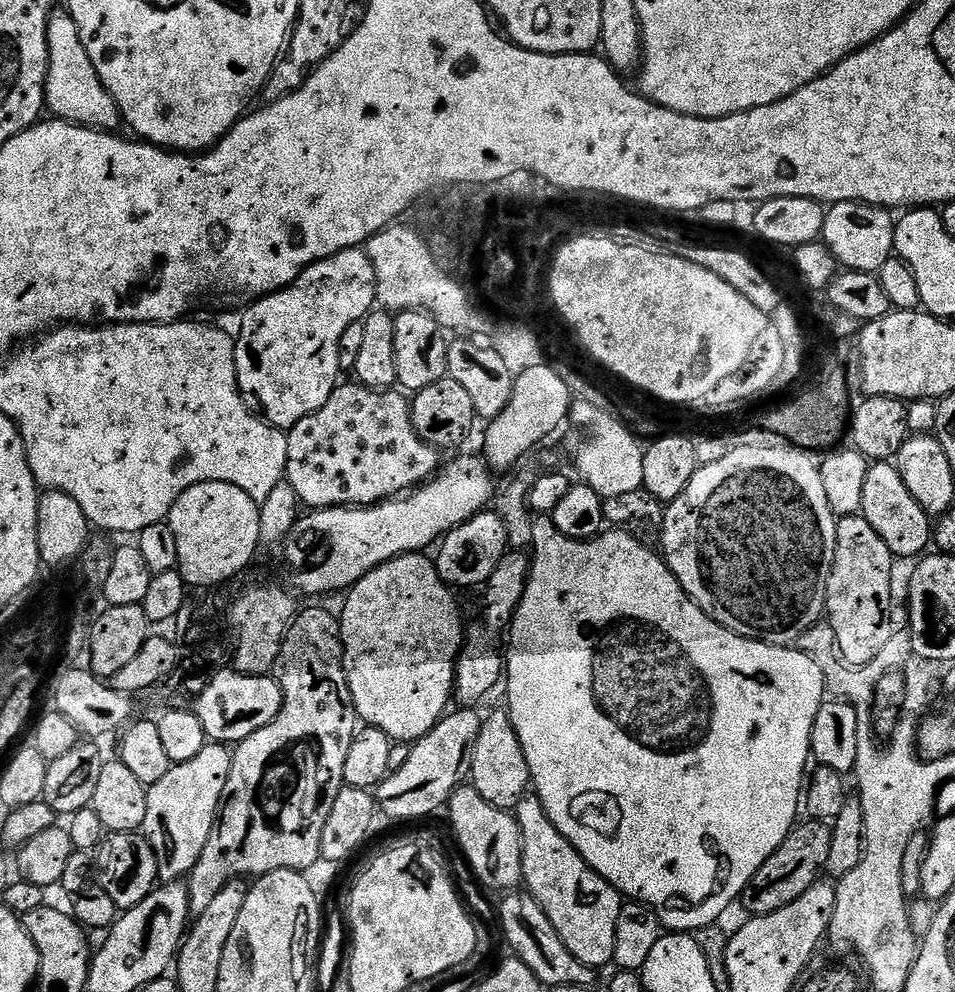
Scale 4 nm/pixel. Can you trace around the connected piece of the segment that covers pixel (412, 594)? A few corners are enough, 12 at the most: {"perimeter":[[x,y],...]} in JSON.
{"perimeter":[[427,555],[338,612],[357,717],[393,742],[449,711],[466,639]]}

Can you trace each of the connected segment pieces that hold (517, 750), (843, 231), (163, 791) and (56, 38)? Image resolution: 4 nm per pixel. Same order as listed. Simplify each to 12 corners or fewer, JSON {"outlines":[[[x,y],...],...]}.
{"outlines":[[[507,711],[481,719],[470,784],[515,809],[529,791],[526,754]],[[842,202],[824,214],[837,265],[879,273],[894,256],[886,208]],[[208,742],[148,788],[156,875],[187,877],[210,838],[232,752]],[[66,10],[48,23],[47,111],[117,131],[122,117]]]}

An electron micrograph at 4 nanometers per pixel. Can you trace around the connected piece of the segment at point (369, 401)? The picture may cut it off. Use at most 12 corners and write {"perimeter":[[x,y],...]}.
{"perimeter":[[337,383],[287,429],[305,509],[362,508],[435,477],[400,390]]}

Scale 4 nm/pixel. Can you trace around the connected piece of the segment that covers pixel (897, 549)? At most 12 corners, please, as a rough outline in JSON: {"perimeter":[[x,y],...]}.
{"perimeter":[[890,462],[869,467],[862,514],[893,557],[923,557],[934,528]]}

